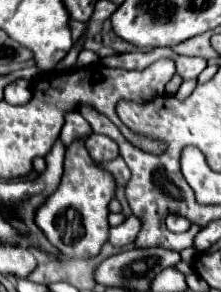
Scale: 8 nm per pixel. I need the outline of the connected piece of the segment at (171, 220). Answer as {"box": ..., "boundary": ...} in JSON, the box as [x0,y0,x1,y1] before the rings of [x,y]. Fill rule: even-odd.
{"box":[166,215,190,233],"boundary":[[[170,215],[166,219],[166,227],[172,231],[172,233],[184,233],[186,229],[190,229],[190,221],[184,219],[184,217],[178,217],[178,215]]]}

